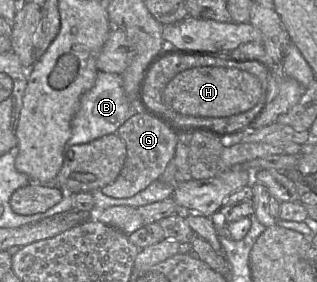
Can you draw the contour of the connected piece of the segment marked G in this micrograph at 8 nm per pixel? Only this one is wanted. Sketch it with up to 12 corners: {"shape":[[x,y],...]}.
{"shape":[[141,112],[116,134],[126,159],[100,190],[129,198],[159,179],[177,135]]}

